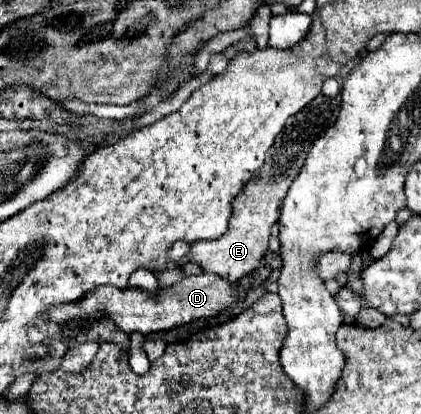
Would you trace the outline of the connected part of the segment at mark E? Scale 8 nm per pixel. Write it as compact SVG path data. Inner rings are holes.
M319 94L313 102L309 102L303 110L299 110L295 116L291 116L283 128L283 132L275 138L273 146L267 152L265 164L261 170L247 182L243 192L235 198L233 202L233 216L229 220L227 232L217 238L217 240L207 240L207 242L197 242L191 246L189 256L193 262L201 264L205 272L213 272L221 276L227 282L237 282L241 276L249 274L251 270L257 268L259 260L265 256L269 248L269 236L271 236L271 226L279 220L279 210L281 202L299 174L305 154L311 148L311 144L335 122L339 114L341 98L327 98Z

